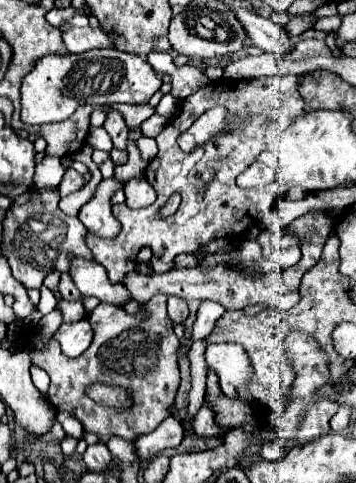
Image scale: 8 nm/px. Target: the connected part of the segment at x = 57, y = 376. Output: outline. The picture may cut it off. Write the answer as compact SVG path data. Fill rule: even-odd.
M157 295L143 305L147 317L139 319L123 311L117 305L99 303L93 311L87 313L87 321L93 327L93 343L79 357L67 357L61 353L61 345L55 339L35 339L29 333L23 333L23 349L31 353L35 365L47 371L51 377L49 385L49 403L55 409L71 411L83 425L85 431L97 433L99 441L107 441L109 435L121 435L127 441L141 433L153 431L167 415L173 405L177 387L179 387L179 367L175 349L179 345L177 335L173 333L173 321L167 315L167 297ZM47 347L43 353L35 353ZM93 383L105 383L111 387L125 387L131 405L129 409L99 407L89 395L87 387Z

